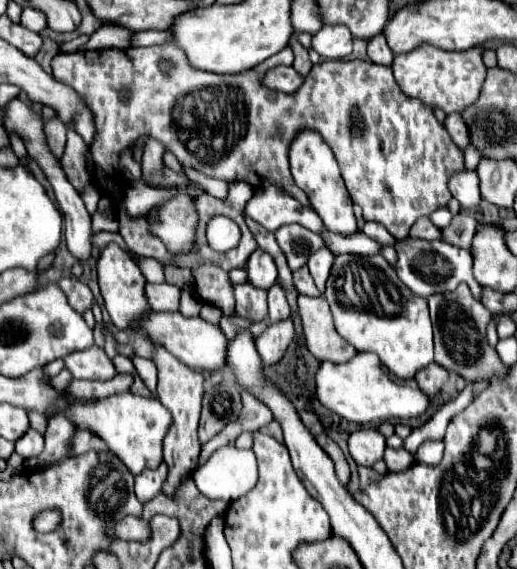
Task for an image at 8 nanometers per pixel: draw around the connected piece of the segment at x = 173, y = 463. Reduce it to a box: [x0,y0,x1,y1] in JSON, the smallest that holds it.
[153,343,205,495]

